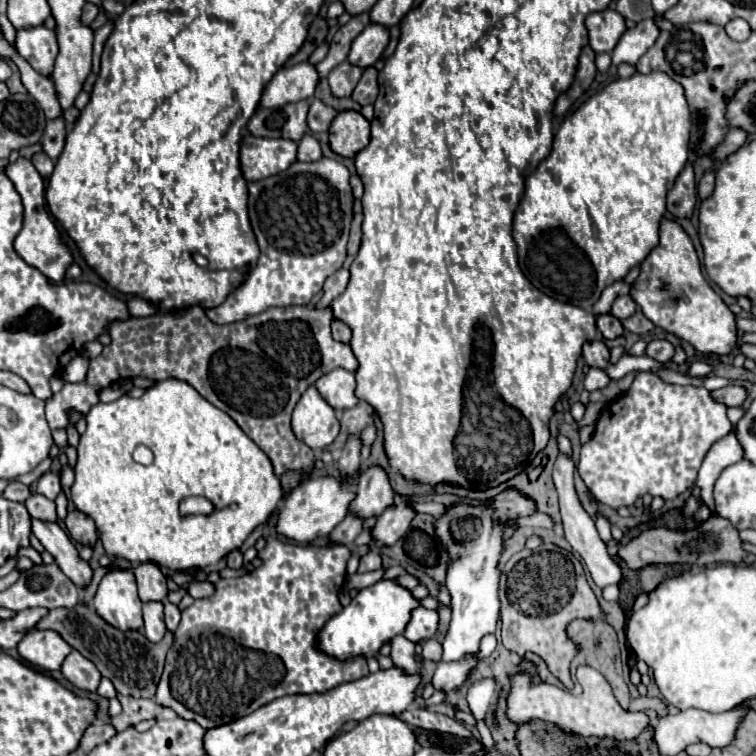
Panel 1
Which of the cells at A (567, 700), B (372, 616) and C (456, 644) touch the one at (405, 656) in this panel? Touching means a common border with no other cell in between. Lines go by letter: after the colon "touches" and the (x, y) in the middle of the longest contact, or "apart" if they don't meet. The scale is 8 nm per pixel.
A: apart
B: touches (395, 637)
C: apart

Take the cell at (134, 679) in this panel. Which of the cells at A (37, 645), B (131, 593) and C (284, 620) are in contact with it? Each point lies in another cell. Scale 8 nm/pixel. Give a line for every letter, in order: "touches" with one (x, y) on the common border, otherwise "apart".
A: touches (57, 634)
B: touches (111, 624)
C: touches (157, 685)

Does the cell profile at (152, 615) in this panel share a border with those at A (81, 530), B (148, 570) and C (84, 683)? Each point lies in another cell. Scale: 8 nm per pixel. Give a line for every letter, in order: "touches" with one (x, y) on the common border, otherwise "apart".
A: apart
B: touches (152, 601)
C: apart

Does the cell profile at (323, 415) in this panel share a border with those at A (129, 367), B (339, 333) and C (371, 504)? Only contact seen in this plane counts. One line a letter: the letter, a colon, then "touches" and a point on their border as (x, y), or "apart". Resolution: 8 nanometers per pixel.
A: touches (290, 422)
B: apart
C: apart

